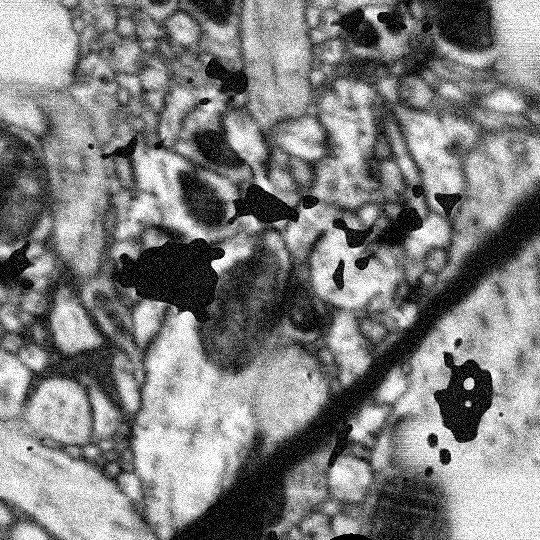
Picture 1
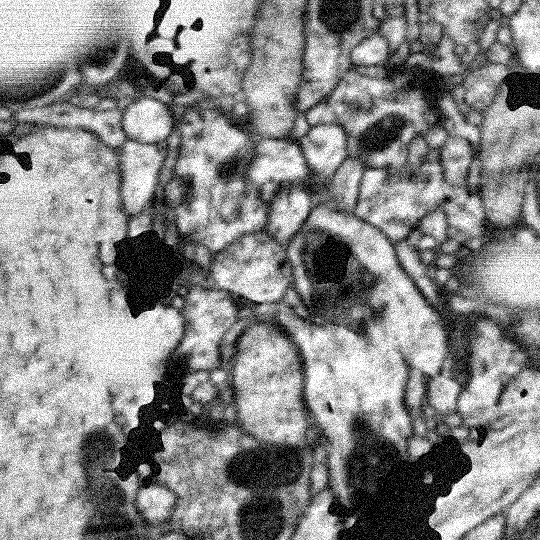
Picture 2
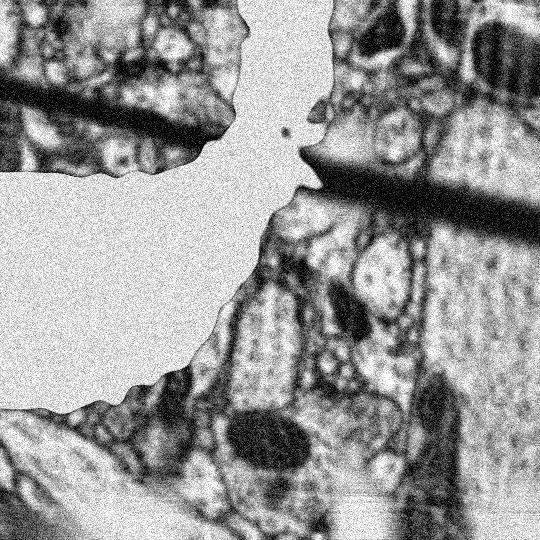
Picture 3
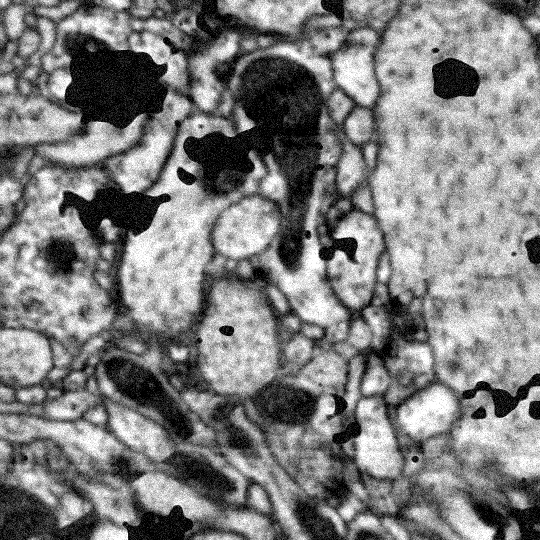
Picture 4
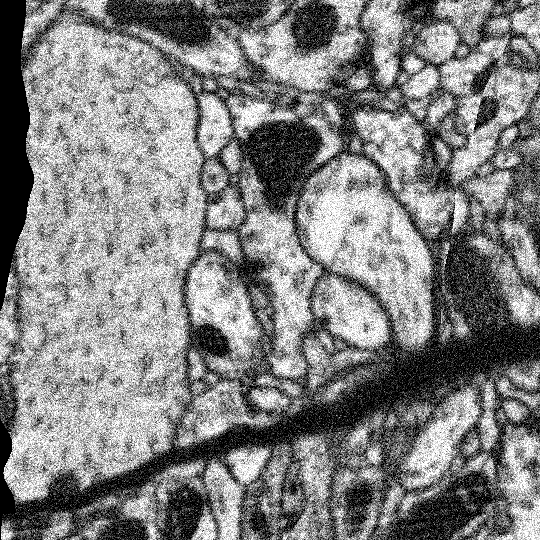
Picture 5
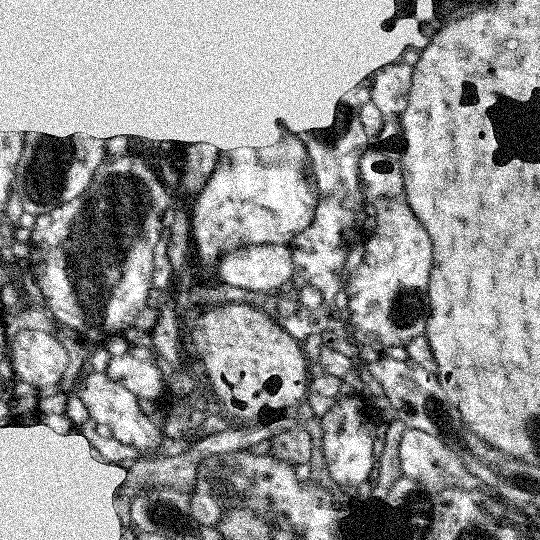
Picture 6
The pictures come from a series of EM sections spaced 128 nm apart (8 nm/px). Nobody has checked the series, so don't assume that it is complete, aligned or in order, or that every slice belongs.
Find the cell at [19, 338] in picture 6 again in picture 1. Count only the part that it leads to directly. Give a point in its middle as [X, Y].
[61, 408]

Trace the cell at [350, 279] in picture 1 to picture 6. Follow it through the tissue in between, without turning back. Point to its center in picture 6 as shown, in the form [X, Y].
[256, 267]

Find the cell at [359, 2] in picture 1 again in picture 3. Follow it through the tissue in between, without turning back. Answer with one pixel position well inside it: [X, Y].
[344, 4]

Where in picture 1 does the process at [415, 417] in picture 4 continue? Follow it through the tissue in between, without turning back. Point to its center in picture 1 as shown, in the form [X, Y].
[351, 476]

